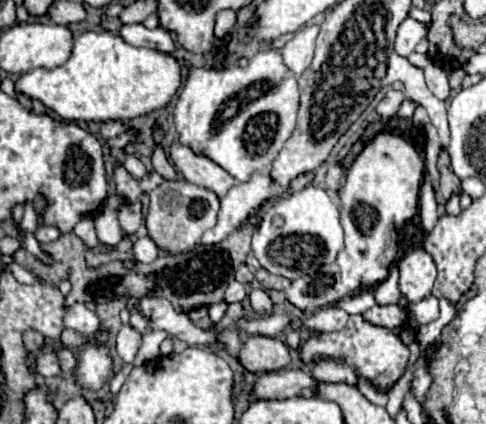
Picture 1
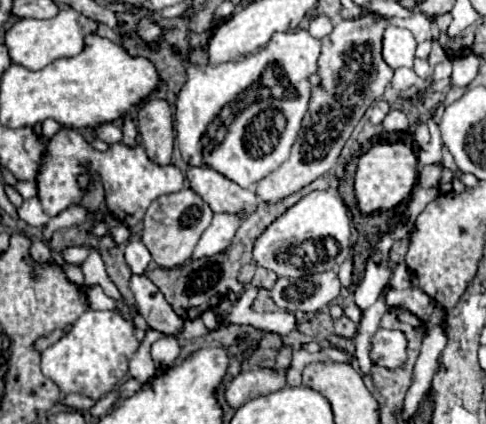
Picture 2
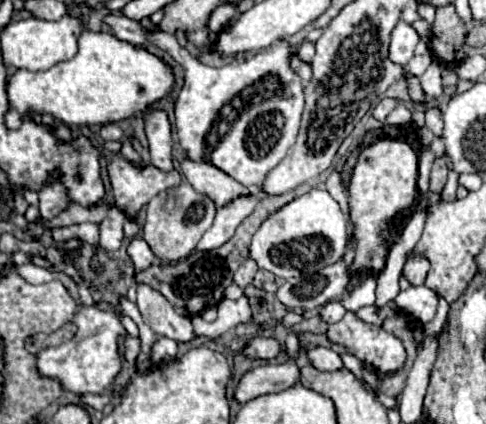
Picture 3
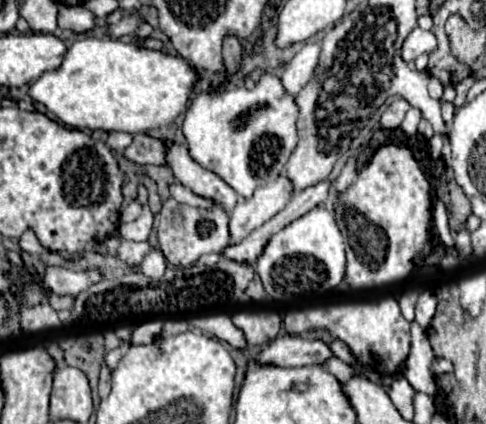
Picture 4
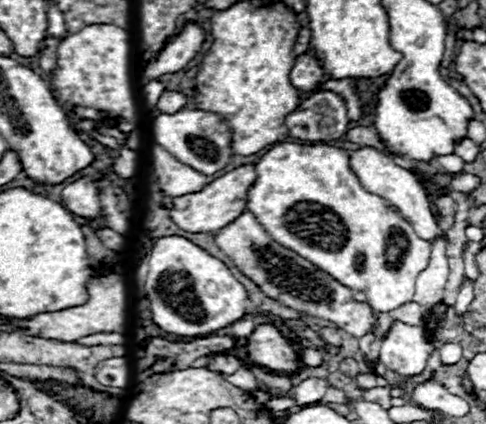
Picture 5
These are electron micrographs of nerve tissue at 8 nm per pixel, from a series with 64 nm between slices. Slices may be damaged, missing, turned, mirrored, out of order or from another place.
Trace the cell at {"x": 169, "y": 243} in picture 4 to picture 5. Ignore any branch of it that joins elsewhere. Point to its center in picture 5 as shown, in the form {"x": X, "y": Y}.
{"x": 197, "y": 138}

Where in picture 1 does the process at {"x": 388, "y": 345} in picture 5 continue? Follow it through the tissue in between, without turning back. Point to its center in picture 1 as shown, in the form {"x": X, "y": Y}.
{"x": 411, "y": 32}

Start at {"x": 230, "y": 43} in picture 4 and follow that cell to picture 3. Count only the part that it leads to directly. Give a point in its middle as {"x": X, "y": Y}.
{"x": 220, "y": 19}

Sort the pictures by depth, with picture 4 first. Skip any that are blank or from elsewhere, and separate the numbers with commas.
4, 1, 3, 2, 5

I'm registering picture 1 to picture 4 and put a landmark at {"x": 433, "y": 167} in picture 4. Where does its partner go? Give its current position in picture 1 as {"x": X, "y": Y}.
{"x": 431, "y": 148}

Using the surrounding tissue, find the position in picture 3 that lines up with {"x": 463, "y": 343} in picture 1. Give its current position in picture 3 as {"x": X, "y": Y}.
{"x": 466, "y": 342}

